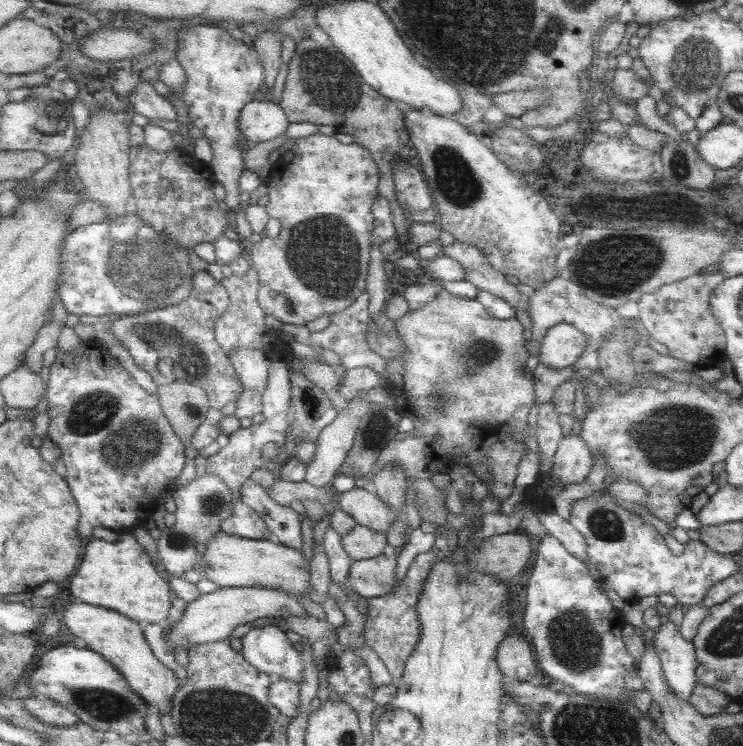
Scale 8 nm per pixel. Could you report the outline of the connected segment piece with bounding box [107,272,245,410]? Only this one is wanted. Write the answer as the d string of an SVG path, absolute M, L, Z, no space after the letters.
M199 272L193 276L193 292L185 302L137 316L121 316L107 326L115 340L129 350L135 364L145 370L157 386L185 380L205 388L211 408L221 410L229 402L237 402L245 392L233 360L221 342L217 342L217 320L227 312L229 304L231 296L227 286L209 272Z

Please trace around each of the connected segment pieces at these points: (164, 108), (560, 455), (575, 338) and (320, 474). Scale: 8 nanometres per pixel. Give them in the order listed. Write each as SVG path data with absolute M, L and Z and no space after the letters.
M141 82L135 88L135 92L131 96L131 106L133 106L135 114L145 116L147 120L153 120L153 118L177 120L179 118L177 106L169 98L161 96L151 82Z
M581 434L565 436L557 454L555 454L555 478L565 486L585 484L589 476L593 476L595 468L595 454L591 452L589 444Z
M573 324L553 326L541 344L541 362L555 370L571 368L589 348L589 338Z
M353 398L353 400L351 400L351 408L345 410L345 412L339 412L339 418L321 432L321 436L319 436L319 440L317 440L317 444L319 444L317 456L315 456L313 464L307 464L307 478L305 478L305 482L321 488L321 486L329 486L329 484L341 474L341 466L345 464L349 452L351 452L353 446L355 446L357 430L359 430L359 426L361 426L363 416L369 412L371 404L373 404L373 402L369 402L369 400Z

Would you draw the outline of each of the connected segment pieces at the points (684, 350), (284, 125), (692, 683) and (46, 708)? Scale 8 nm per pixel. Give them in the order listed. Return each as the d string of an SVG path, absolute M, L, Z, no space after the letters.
M695 274L685 280L677 280L673 284L661 286L653 294L645 294L637 300L639 320L645 328L647 336L663 348L667 348L669 356L689 362L697 370L707 370L721 366L725 356L725 338L717 320L711 314L709 296L723 282L721 274Z
M251 102L241 112L241 128L245 132L245 138L249 146L277 140L279 136L287 134L287 128L291 126L289 114L281 104L273 102Z
M665 622L653 634L653 648L659 656L663 680L669 692L679 700L687 700L697 686L695 646L681 636L673 622Z
M33 696L33 698L27 698L25 700L25 708L39 720L43 722L45 726L49 728L73 728L79 724L79 718L77 714L69 712L65 706L57 704L55 700L49 700L49 698L43 698L43 696Z

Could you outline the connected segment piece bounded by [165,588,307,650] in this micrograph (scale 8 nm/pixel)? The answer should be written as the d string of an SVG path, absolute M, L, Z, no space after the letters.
M217 588L211 594L203 594L199 600L191 602L185 610L181 622L177 622L169 636L165 636L167 646L189 650L199 644L215 644L227 640L233 630L241 624L253 622L257 618L307 618L303 604L289 592L281 592L275 588Z

